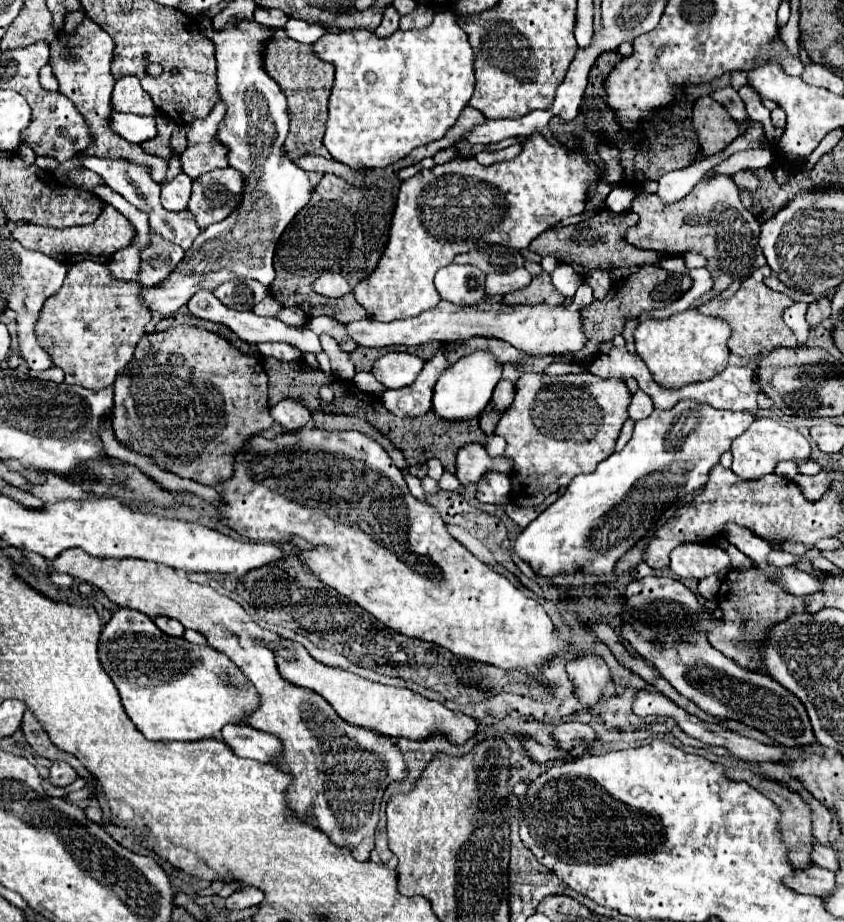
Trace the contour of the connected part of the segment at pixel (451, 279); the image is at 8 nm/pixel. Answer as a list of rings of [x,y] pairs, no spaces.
[[[450,263],[436,273],[434,285],[444,301],[454,305],[476,305],[486,297],[484,279],[486,275],[478,267]]]

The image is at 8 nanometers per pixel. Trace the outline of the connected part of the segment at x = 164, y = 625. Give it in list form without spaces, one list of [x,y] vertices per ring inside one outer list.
[[[154,617],[152,621],[154,621],[164,633],[168,633],[168,635],[182,637],[182,633],[184,633],[184,627],[180,625],[180,621],[174,621],[174,619],[170,619],[170,617]]]

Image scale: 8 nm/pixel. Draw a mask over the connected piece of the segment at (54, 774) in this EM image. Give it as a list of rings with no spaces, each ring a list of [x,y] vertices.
[[[56,761],[52,767],[50,767],[50,781],[54,785],[60,785],[60,787],[66,787],[70,785],[72,781],[78,779],[78,771],[72,769],[72,765],[68,765],[66,761]]]

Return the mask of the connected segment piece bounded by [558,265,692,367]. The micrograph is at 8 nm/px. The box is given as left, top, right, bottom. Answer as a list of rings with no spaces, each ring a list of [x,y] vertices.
[[[644,265],[634,275],[620,279],[620,281],[614,281],[604,299],[594,299],[580,313],[582,331],[586,335],[586,345],[576,353],[558,355],[558,359],[564,363],[580,363],[582,367],[588,367],[594,361],[594,357],[598,355],[598,349],[602,343],[608,343],[616,335],[622,335],[628,319],[638,319],[642,313],[646,313],[650,309],[662,309],[662,307],[670,305],[672,301],[680,299],[690,287],[692,287],[692,279],[688,275],[670,273],[670,271],[660,269],[656,265]]]

